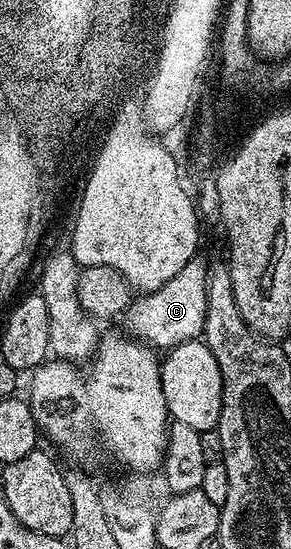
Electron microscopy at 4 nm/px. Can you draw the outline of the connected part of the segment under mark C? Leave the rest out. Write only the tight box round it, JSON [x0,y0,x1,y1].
[124,255,208,351]

